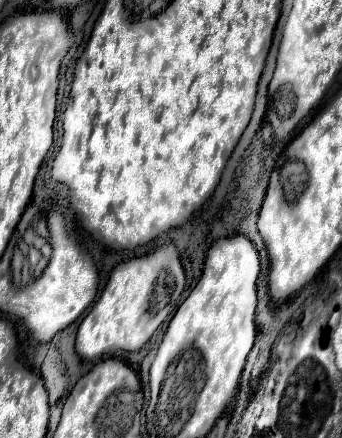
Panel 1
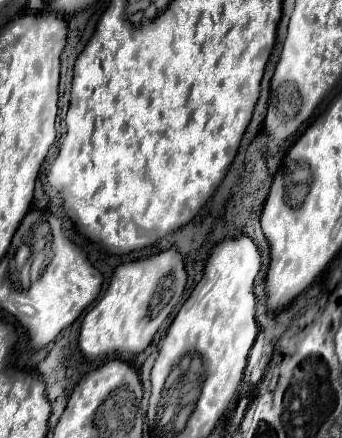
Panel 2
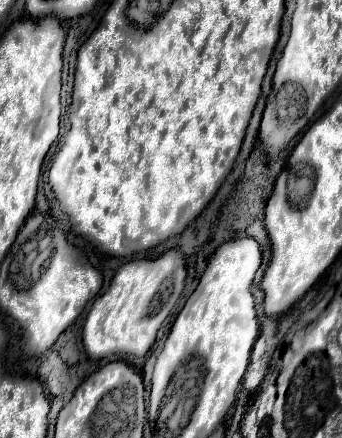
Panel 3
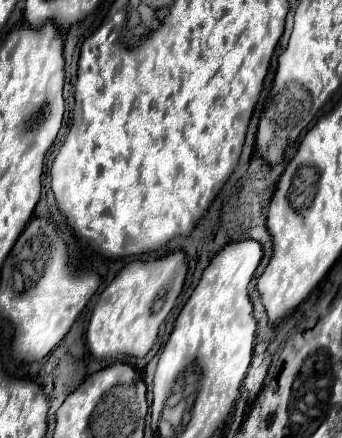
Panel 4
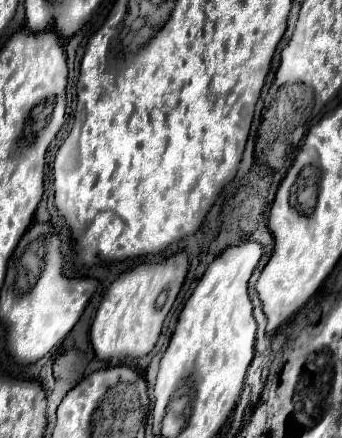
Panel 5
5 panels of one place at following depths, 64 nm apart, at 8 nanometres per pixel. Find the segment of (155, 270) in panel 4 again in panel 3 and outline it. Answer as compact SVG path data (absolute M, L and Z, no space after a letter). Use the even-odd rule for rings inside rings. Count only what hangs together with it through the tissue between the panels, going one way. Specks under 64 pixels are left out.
M170 250L156 260L132 260L118 268L116 276L112 278L110 288L102 296L96 298L84 324L82 342L90 358L102 360L110 354L144 356L150 350L150 346L156 340L158 328L162 326L164 318L170 312L164 306L162 310L154 314L150 304L154 296L158 294L162 282L168 280L180 266L184 268L184 256L178 250Z

